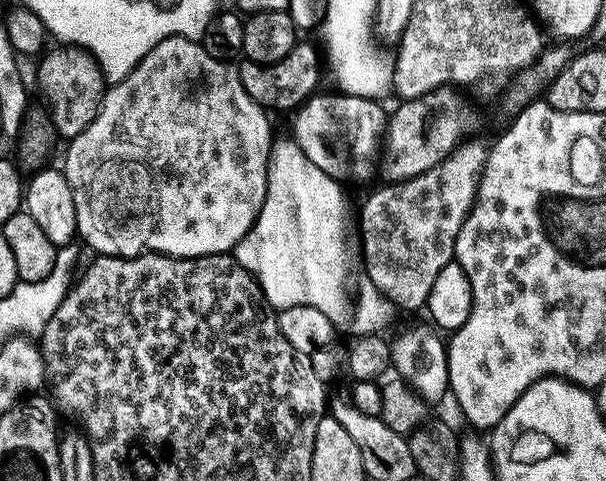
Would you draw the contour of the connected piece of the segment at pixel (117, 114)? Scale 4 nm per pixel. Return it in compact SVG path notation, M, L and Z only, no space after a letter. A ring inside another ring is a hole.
M171 35L171 36L170 36L170 37L169 37L169 39L163 39L163 41L161 41L161 43L156 43L156 44L155 44L155 45L154 45L154 49L150 49L150 53L146 53L146 57L142 57L142 58L141 58L141 59L140 59L140 64L138 64L138 65L137 65L137 67L136 67L136 68L135 68L135 69L133 69L133 71L131 71L131 73L129 73L129 74L128 74L128 76L127 76L127 77L126 77L126 78L125 78L125 79L121 79L121 80L120 80L120 82L119 82L119 83L113 83L113 84L111 84L111 86L109 86L109 87L108 87L108 88L107 88L107 90L105 90L105 92L104 92L104 100L103 100L103 101L102 101L102 102L101 102L101 103L100 103L100 112L99 112L99 113L97 113L97 114L96 114L96 116L95 116L95 117L94 117L94 121L90 121L90 125L86 125L86 129L82 129L82 133L78 133L78 134L77 134L77 135L75 135L75 136L74 136L74 137L73 137L73 139L71 139L71 141L70 141L70 142L69 142L69 143L68 143L68 144L67 144L67 147L68 147L68 156L66 156L66 157L65 157L65 159L64 159L64 164L62 164L62 170L63 170L63 172L64 172L64 176L65 176L65 177L67 177L67 179L68 179L68 184L69 184L69 185L70 185L70 189L71 189L71 190L72 190L72 192L73 192L73 193L74 193L74 209L75 209L75 210L76 210L76 230L77 230L77 232L78 232L78 235L79 235L79 238L81 238L81 237L82 237L82 238L84 238L84 239L85 239L85 241L86 241L86 242L88 242L88 243L89 243L89 245L90 245L90 246L92 246L92 247L93 247L93 249L94 249L94 250L93 250L93 252L96 252L96 253L99 253L99 254L102 254L102 255L115 255L115 256L117 256L117 257L119 257L119 258L121 258L121 259L132 259L132 258L133 258L133 257L135 257L135 256L136 256L136 255L143 255L143 254L145 254L145 252L148 252L148 253L159 253L159 254L161 254L161 255L174 255L174 256L177 256L177 257L179 257L179 258L182 258L182 259L193 259L193 258L194 258L194 257L198 257L198 256L199 256L199 255L222 255L222 254L225 254L225 253L228 253L228 252L231 252L231 251L232 251L232 250L233 250L233 248L235 248L235 246L236 246L236 244L237 244L237 243L239 243L239 242L240 242L240 240L241 240L241 239L243 239L243 237L244 237L244 234L245 234L245 233L247 233L247 231L249 231L249 230L250 230L250 228L251 228L251 227L252 227L252 225L253 225L253 223L255 223L255 222L256 222L256 219L257 219L257 217L259 217L259 215L260 215L260 206L261 206L261 205L263 205L263 203L264 203L264 198L265 198L265 197L266 197L266 193L267 193L267 192L268 192L268 158L269 158L269 157L270 157L270 153L271 153L271 152L272 152L272 148L273 148L273 146L274 146L274 138L273 138L273 139L272 139L272 127L271 127L271 125L270 125L270 124L268 124L268 119L267 119L267 117L268 117L268 118L269 118L269 116L268 116L268 115L267 115L267 114L266 114L266 111L265 111L265 108L263 108L263 107L259 107L259 106L258 106L258 104L256 104L256 102L255 102L255 101L253 101L253 99L252 99L252 98L251 98L251 97L249 97L249 96L248 96L248 94L247 94L247 93L246 93L246 89L242 89L242 81L241 81L241 80L240 80L240 73L239 73L239 70L237 70L237 68L236 68L236 67L235 67L235 66L233 66L233 64L232 64L232 63L223 63L223 62L222 62L222 61L218 61L218 60L217 60L217 59L215 59L215 58L214 58L214 57L210 57L210 53L206 53L206 49L205 49L205 48L204 48L204 44L203 44L203 42L200 42L200 41L197 41L197 40L196 40L196 39L185 39L185 38L184 38L184 36L183 36L183 35Z

